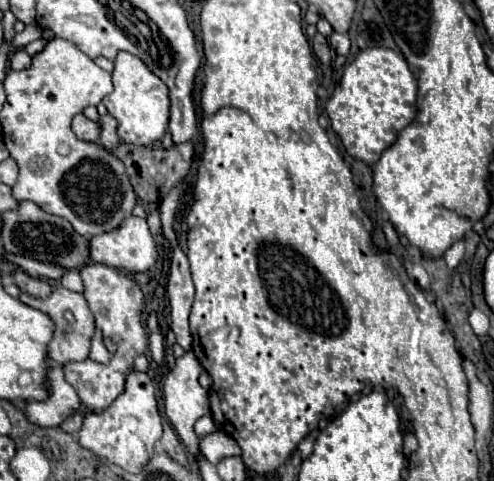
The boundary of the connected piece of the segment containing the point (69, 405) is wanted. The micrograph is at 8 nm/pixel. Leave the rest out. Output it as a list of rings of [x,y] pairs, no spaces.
[[[51,367],[47,373],[47,387],[51,395],[45,401],[25,403],[25,415],[39,427],[59,427],[69,415],[81,409],[77,391],[65,381],[61,367]]]

